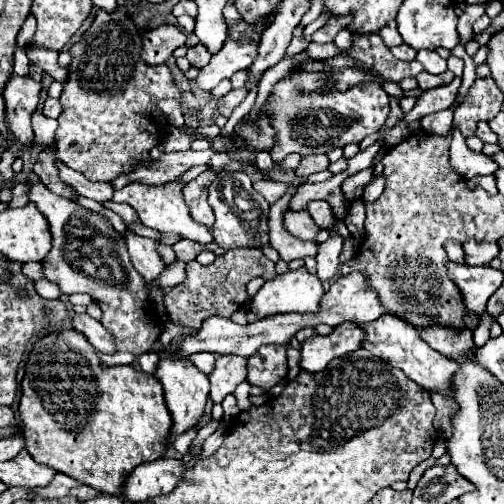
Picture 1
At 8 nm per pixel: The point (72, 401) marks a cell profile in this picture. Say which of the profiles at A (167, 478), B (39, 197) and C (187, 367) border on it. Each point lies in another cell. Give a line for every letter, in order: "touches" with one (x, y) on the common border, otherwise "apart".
A: touches (134, 470)
B: touches (118, 364)
C: touches (165, 404)

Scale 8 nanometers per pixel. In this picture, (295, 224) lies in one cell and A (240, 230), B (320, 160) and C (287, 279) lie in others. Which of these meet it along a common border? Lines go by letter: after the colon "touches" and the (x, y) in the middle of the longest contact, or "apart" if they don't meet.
A: apart
B: apart
C: apart

